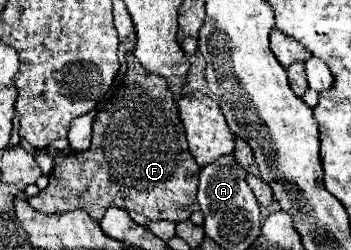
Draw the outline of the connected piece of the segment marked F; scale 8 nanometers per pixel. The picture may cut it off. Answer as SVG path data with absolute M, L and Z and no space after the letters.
M134 54L126 56L128 58L128 76L114 88L112 92L112 98L104 104L104 108L96 114L94 118L94 136L92 136L92 146L90 150L86 152L70 152L66 156L56 156L54 158L54 172L48 176L48 186L44 190L40 190L38 196L34 198L28 198L28 202L40 210L40 212L48 212L48 214L56 214L56 212L70 212L70 210L84 210L88 212L88 216L92 220L100 220L106 212L106 208L110 206L120 206L120 208L126 208L128 212L138 212L138 214L144 214L146 218L150 220L172 220L172 222L182 222L186 218L190 218L192 212L198 210L198 200L196 200L196 188L198 188L198 172L200 172L200 166L194 162L190 150L188 150L188 142L186 142L186 132L184 132L184 126L178 118L178 108L176 108L176 102L174 102L174 96L172 96L172 90L168 88L168 82L162 78L162 76L156 76L156 74L150 74L146 72L146 68L142 68L142 64L136 60Z

